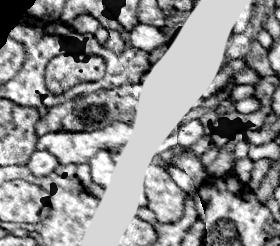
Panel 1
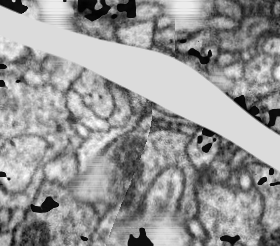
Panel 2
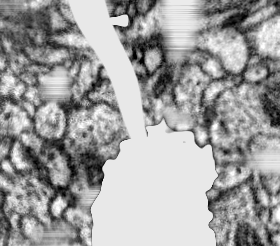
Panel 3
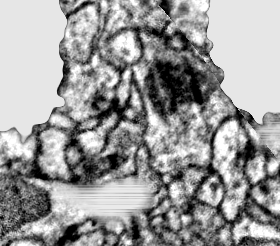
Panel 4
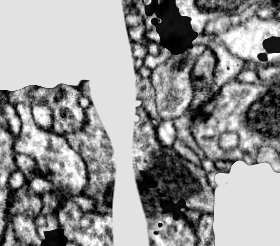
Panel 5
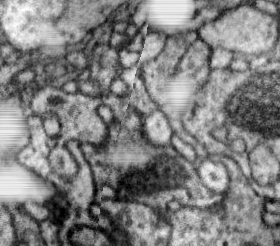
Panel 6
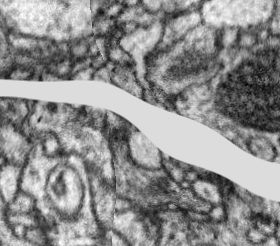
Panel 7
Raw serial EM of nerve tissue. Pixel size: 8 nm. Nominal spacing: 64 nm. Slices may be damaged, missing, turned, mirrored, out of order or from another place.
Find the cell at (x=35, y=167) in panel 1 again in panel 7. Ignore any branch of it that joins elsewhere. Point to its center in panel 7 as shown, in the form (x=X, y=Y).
(x=207, y=191)

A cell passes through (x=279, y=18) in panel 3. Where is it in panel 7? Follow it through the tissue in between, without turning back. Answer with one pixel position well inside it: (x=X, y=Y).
(x=248, y=5)

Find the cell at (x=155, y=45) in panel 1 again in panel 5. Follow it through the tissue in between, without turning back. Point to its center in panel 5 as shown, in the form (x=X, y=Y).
(x=43, y=116)

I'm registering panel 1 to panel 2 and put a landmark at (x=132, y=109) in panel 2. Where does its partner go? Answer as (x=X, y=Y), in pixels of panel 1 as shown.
(x=167, y=152)

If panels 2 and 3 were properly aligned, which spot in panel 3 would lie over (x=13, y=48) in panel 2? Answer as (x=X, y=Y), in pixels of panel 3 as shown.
(x=277, y=45)

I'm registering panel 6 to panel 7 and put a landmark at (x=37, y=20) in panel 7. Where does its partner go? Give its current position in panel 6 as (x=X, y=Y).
(x=31, y=27)

